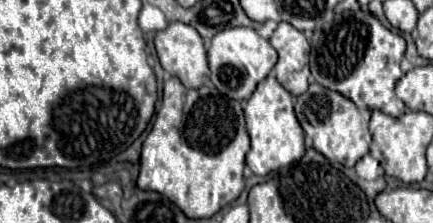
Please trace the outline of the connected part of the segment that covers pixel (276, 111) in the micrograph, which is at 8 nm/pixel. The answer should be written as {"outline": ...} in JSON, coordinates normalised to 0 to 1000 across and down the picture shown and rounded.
{"outline":[[[621,332],[607,368],[598,368],[584,430],[566,457],[561,493],[566,493],[566,538],[570,538],[570,592],[580,610],[570,744],[580,753],[584,780],[617,789],[621,771],[667,744],[700,700],[704,601],[677,502],[677,430],[640,368],[630,332]]]}

